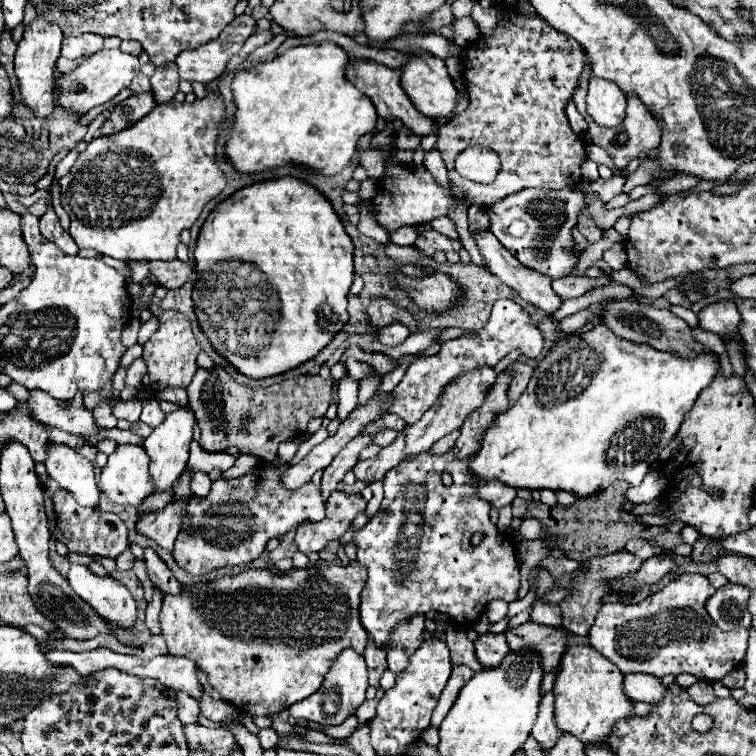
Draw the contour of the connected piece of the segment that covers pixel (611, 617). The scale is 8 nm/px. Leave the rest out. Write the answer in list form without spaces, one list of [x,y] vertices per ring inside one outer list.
[[[684,572],[640,604],[604,604],[590,628],[590,644],[616,664],[624,676],[644,672],[664,678],[668,674],[678,676],[688,672],[700,680],[722,680],[742,664],[748,648],[748,628],[736,628],[730,632],[716,628],[706,610],[706,600],[712,592],[716,590],[706,576]]]

